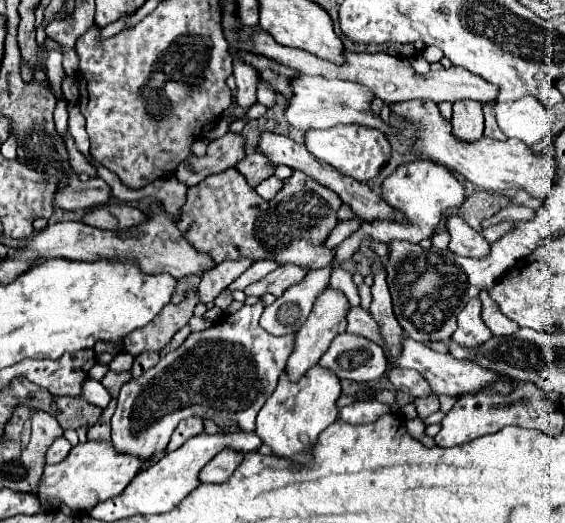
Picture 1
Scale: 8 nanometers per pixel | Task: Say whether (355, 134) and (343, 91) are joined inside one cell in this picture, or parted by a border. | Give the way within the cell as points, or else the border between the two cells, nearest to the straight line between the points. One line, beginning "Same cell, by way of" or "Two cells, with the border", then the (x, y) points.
Two cells, with the border (305, 132), (311, 128), (329, 129), (339, 124), (358, 124), (380, 130), (386, 136)

